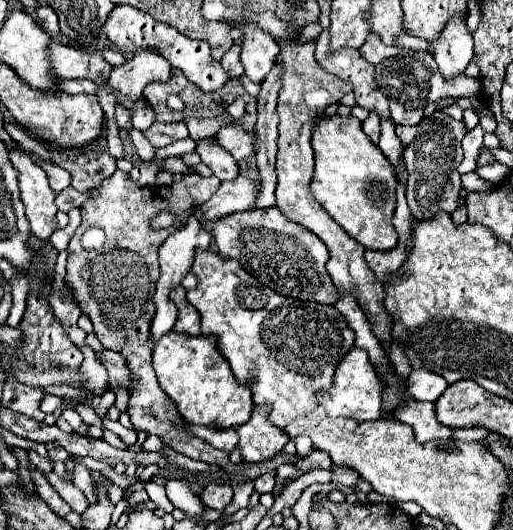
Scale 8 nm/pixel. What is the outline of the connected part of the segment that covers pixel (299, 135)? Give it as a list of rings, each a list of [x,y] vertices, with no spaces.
[[[284,40],[280,46],[280,60],[284,66],[282,90],[278,96],[278,116],[280,116],[280,136],[278,136],[278,160],[276,160],[276,206],[294,222],[302,224],[310,232],[314,232],[328,248],[330,260],[326,262],[326,270],[334,280],[334,286],[342,292],[350,292],[368,320],[372,322],[372,330],[378,340],[386,346],[390,342],[390,316],[384,308],[384,284],[376,280],[372,270],[364,260],[364,246],[356,240],[348,240],[348,234],[332,220],[332,216],[312,198],[310,180],[314,172],[314,150],[312,150],[312,132],[314,122],[324,114],[330,104],[338,104],[344,94],[352,92],[352,84],[342,82],[340,78],[324,72],[314,58],[314,44],[294,44],[292,40]]]

